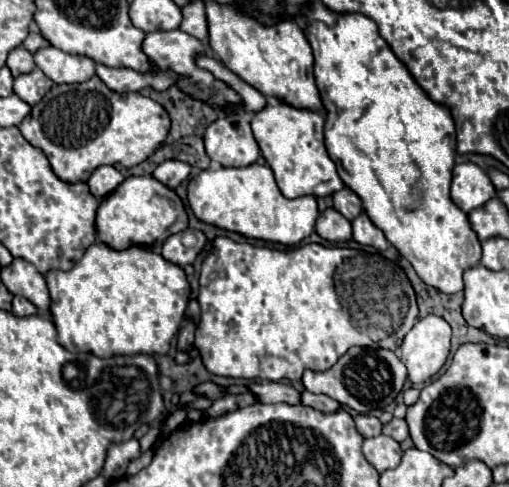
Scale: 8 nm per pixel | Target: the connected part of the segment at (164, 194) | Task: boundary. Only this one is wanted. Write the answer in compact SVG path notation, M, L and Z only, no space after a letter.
M151 175L127 177L115 191L101 199L97 213L99 239L113 249L127 249L127 245L153 245L155 241L165 241L167 237L187 229L187 211L177 197L177 193L165 187Z

